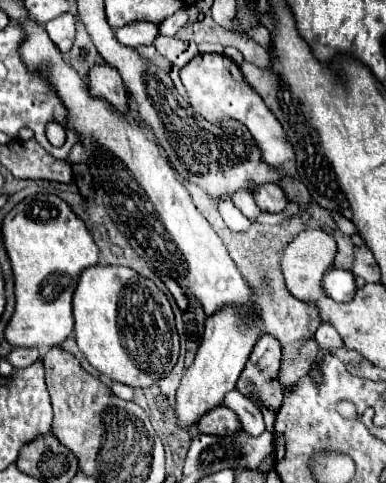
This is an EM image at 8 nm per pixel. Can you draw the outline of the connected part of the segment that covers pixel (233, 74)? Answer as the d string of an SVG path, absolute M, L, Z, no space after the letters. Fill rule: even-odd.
M204 53L196 55L186 67L180 71L180 81L184 83L184 89L188 93L190 105L200 113L206 121L222 127L228 119L236 119L248 127L252 133L256 145L262 151L262 161L268 167L280 167L288 161L294 159L294 151L290 149L290 143L286 141L286 135L282 133L282 127L278 125L278 119L266 109L262 97L246 85L242 71L238 65L234 65L232 59L226 55L216 55L216 53Z

